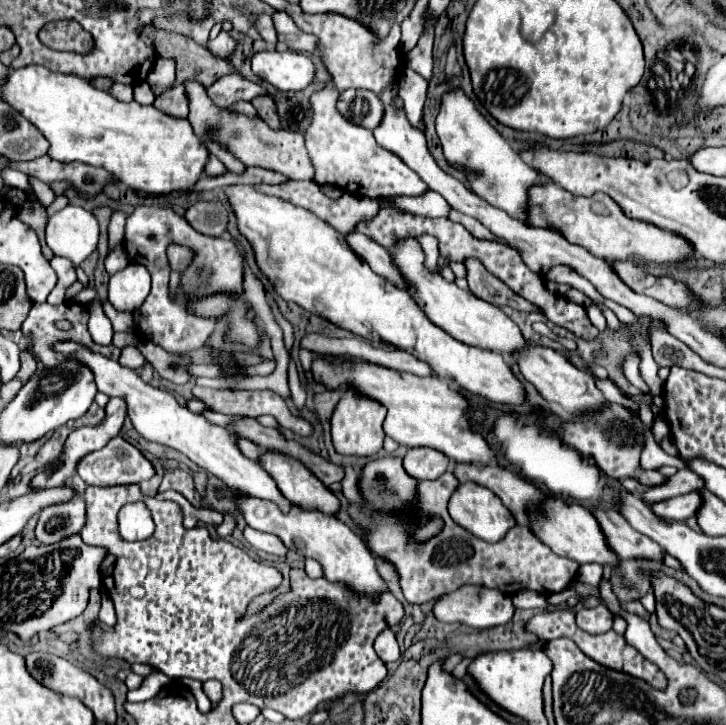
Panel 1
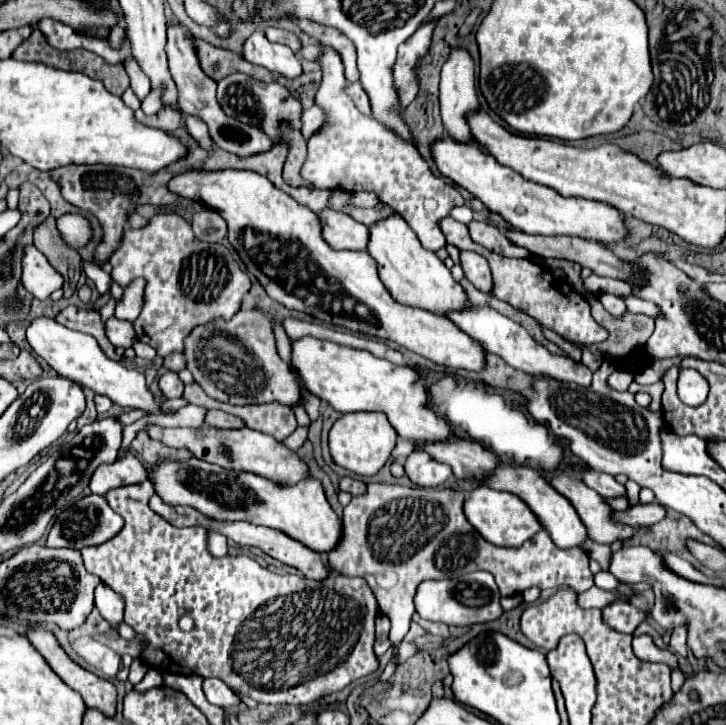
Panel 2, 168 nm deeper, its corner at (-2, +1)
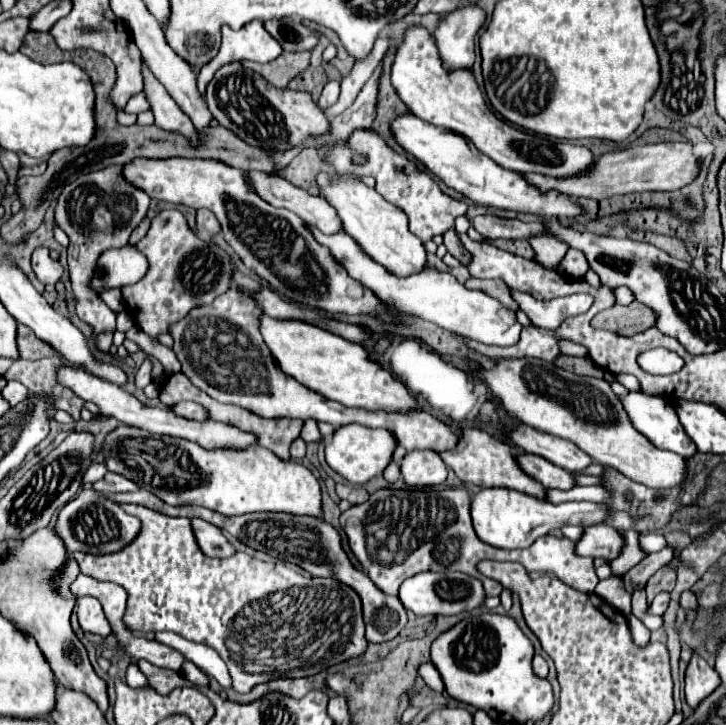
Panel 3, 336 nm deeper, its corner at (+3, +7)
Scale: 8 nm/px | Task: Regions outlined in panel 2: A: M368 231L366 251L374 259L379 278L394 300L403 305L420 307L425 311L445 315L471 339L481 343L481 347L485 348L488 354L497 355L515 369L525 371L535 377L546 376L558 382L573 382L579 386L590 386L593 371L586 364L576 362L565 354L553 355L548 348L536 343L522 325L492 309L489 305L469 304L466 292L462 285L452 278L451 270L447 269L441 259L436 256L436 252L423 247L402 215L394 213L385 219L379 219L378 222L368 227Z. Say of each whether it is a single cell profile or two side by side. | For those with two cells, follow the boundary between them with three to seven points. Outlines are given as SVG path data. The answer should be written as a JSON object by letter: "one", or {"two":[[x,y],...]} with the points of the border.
{"A":{"two":[[469,304],[457,310],[450,310],[445,315]]}}

